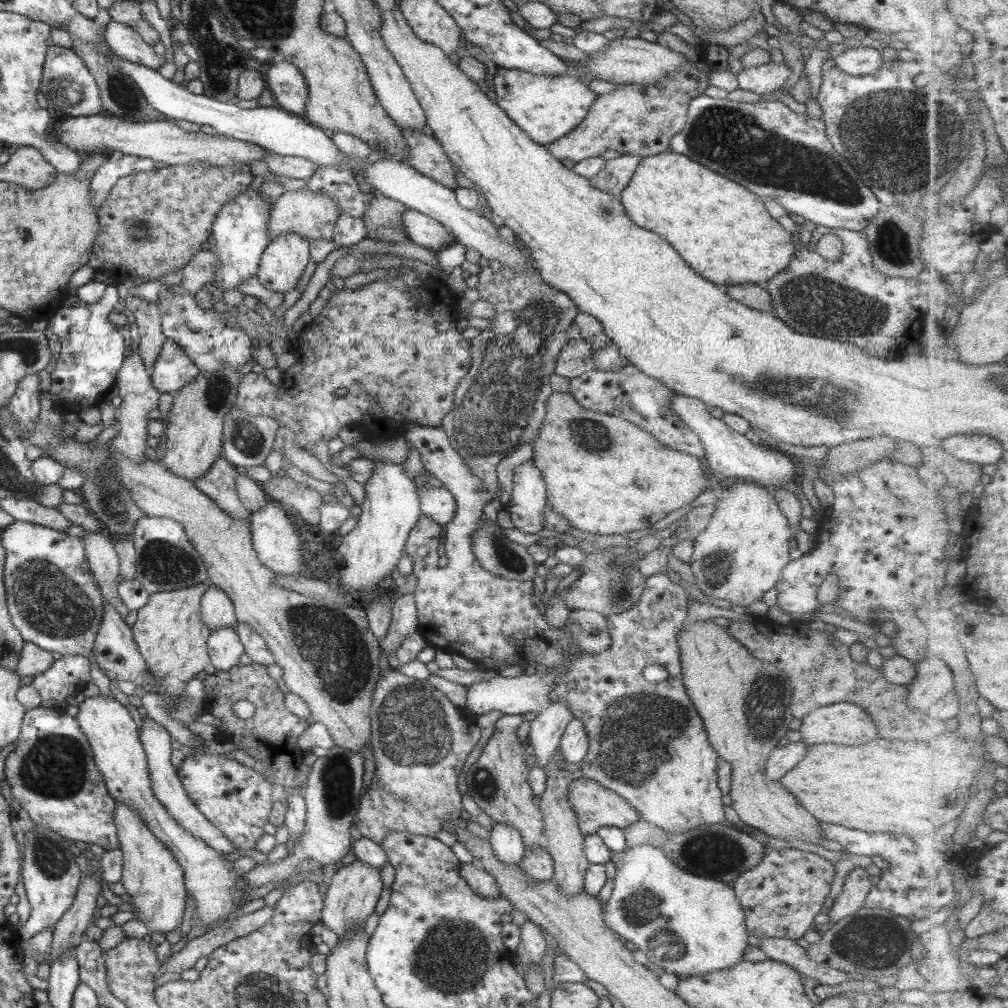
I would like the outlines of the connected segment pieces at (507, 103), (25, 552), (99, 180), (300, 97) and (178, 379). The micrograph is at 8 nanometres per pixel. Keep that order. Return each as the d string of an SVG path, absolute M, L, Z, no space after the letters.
M498 67L493 82L495 103L532 141L545 146L574 130L598 97L576 74L532 74Z
M14 521L12 524L4 527L2 538L6 538L6 550L10 550L10 558L6 558L6 590L10 590L10 614L14 614L14 626L18 626L18 630L22 630L22 638L36 644L40 648L55 654L57 657L61 655L84 655L89 658L93 654L94 643L102 625L104 618L104 598L97 586L96 580L86 558L86 548L84 548L84 540L81 537L76 537L66 532L52 530L50 527L35 525L30 522Z
M130 154L124 155L119 160L108 159L92 177L90 207L97 212L106 200L110 188L114 186L119 178L132 173L152 170L155 167L154 164L155 162L150 158L130 156Z
M278 59L264 73L267 88L273 94L275 105L292 114L304 116L308 85L302 71L292 63Z
M170 338L162 346L162 351L151 371L154 387L162 392L180 391L182 386L194 382L200 369L192 362L185 351Z

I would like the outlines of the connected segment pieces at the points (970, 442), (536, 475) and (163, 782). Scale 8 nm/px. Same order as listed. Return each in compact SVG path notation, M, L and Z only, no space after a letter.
M957 434L945 439L942 445L956 458L981 465L997 465L1007 451L1002 440L988 434Z
M533 458L513 469L514 490L507 512L518 530L536 534L544 528L546 484Z
M144 718L144 726L139 730L140 741L146 752L146 761L148 762L148 773L150 773L150 782L152 783L152 793L154 797L166 807L166 811L171 814L177 824L187 832L190 832L195 838L202 840L212 849L222 854L236 853L234 843L232 843L216 826L213 826L190 801L190 797L186 794L185 787L180 782L177 769L171 764L172 753L172 737L160 724L153 719Z

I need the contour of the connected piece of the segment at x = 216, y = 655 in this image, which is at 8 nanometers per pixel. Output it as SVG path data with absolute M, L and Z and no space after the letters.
M236 625L212 631L207 646L211 663L222 672L238 665L244 653L244 644L236 632Z

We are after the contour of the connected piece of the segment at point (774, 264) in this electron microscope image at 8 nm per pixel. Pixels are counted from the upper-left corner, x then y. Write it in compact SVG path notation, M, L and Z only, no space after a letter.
M674 151L643 157L632 180L617 197L634 225L660 234L699 276L721 289L734 284L763 285L782 273L796 252L792 234L770 217L763 199Z

